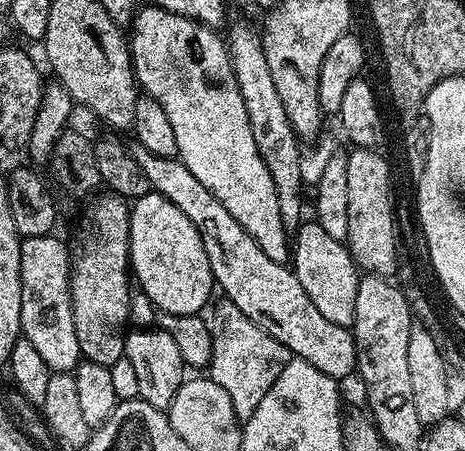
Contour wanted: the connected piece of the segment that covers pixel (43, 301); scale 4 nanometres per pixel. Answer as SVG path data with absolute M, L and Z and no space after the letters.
M55 234L21 238L22 257L22 317L20 329L23 338L48 363L52 373L72 373L82 356L78 333L74 329L72 312L72 265L70 251Z

